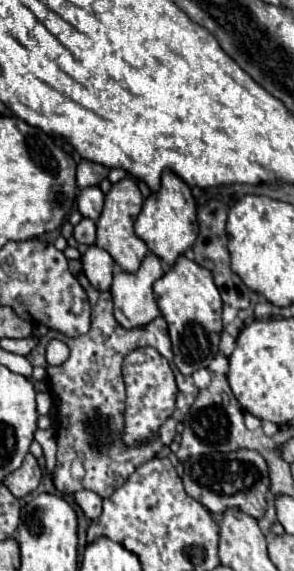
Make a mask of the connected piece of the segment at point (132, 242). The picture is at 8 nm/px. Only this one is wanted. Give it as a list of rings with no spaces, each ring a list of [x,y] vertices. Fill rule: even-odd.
[[[128,176],[124,180],[120,180],[118,184],[114,184],[112,190],[106,194],[106,204],[104,204],[102,216],[96,222],[96,226],[98,226],[96,246],[106,250],[114,258],[114,262],[120,266],[120,270],[136,272],[140,268],[140,262],[148,254],[148,246],[134,234],[134,222],[142,210],[142,204],[144,204],[144,198],[140,194],[140,188],[138,188],[136,180]]]

